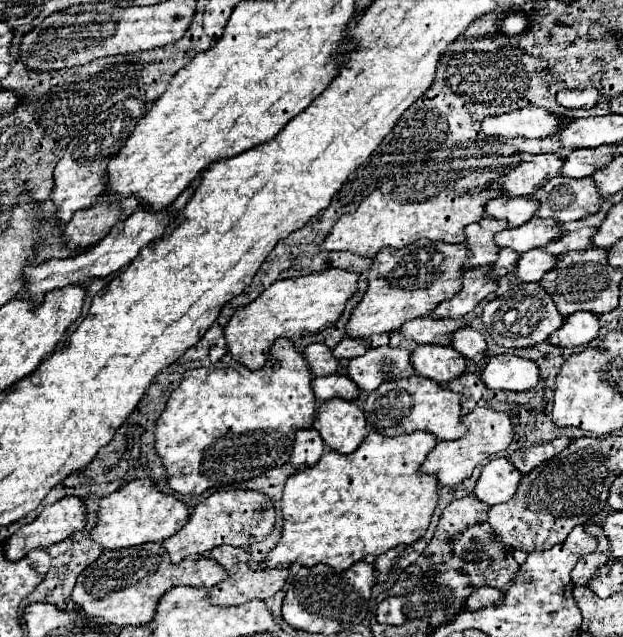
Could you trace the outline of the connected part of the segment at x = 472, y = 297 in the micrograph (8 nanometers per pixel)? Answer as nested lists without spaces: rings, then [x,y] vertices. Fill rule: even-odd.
[[[486,268],[466,270],[462,290],[454,298],[442,302],[432,312],[432,316],[434,318],[462,318],[468,312],[472,312],[488,294],[498,290],[498,282],[488,278],[488,272],[490,270]]]

